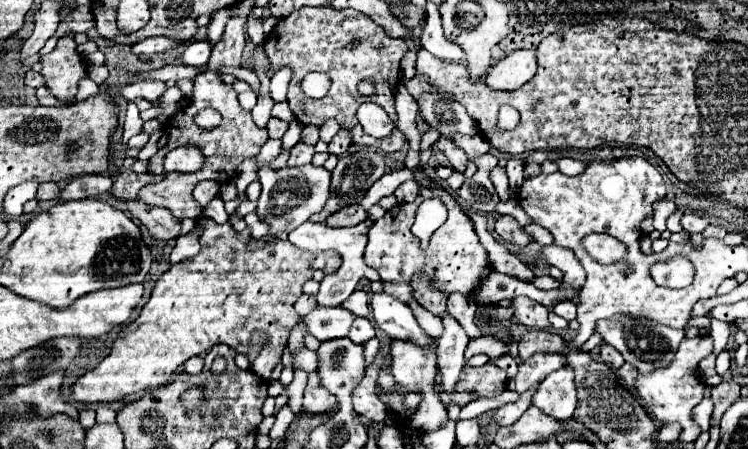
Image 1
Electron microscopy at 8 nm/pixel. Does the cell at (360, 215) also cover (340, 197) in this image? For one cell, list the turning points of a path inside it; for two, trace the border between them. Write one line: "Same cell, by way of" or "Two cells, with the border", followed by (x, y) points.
Two cells, with the border (327, 219), (327, 217), (330, 217), (331, 215), (333, 215), (333, 213), (339, 212), (341, 209), (343, 209), (343, 207), (360, 203)

